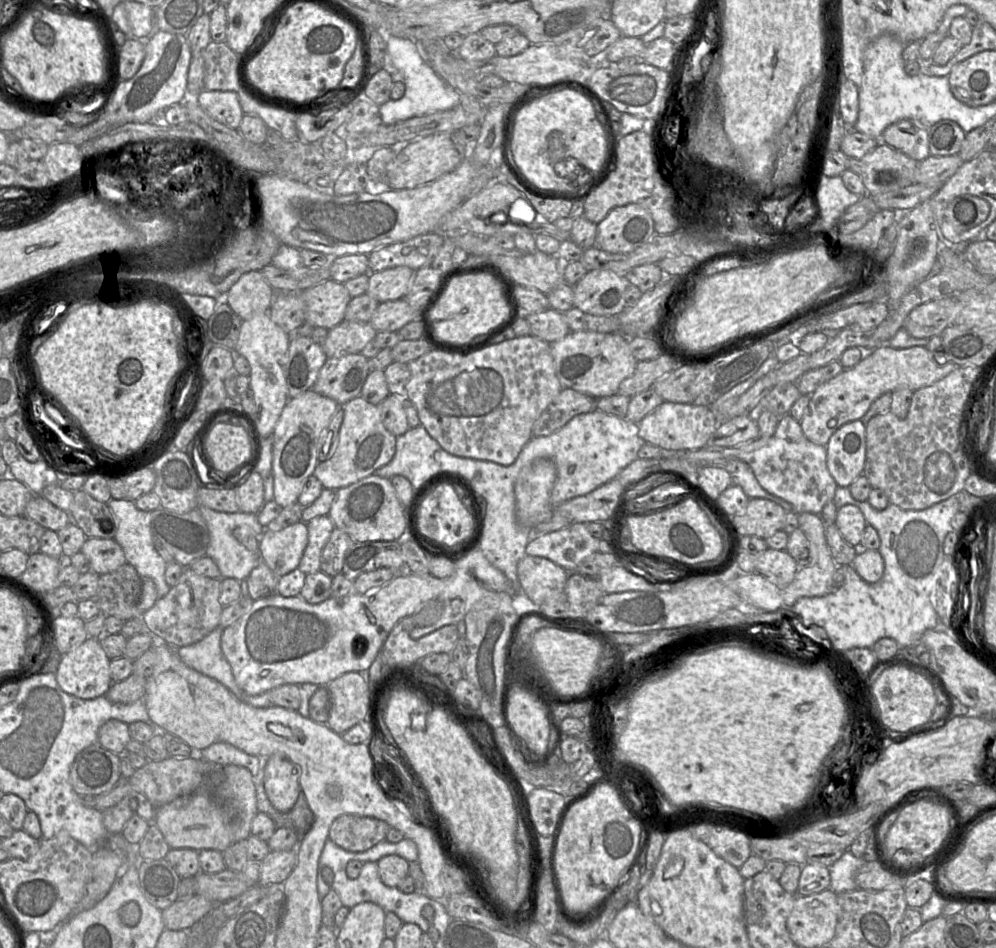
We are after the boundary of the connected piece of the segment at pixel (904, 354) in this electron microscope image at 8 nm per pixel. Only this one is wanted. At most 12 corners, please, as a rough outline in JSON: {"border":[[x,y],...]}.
{"border":[[883,344],[821,384],[800,421],[826,446],[884,393],[917,391],[958,368],[923,346]]}

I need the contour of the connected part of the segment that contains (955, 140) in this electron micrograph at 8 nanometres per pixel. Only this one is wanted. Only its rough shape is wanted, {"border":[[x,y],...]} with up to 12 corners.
{"border":[[952,120],[929,128],[933,156],[958,154],[966,133]]}

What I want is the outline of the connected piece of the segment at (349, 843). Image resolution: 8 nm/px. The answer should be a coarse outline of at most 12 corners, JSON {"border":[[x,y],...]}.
{"border":[[343,814],[328,838],[362,852],[385,839],[390,828],[374,817]]}

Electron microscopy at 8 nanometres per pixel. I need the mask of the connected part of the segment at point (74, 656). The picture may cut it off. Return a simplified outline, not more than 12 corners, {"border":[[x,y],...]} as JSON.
{"border":[[100,638],[62,656],[56,681],[81,699],[103,696],[113,683]]}

